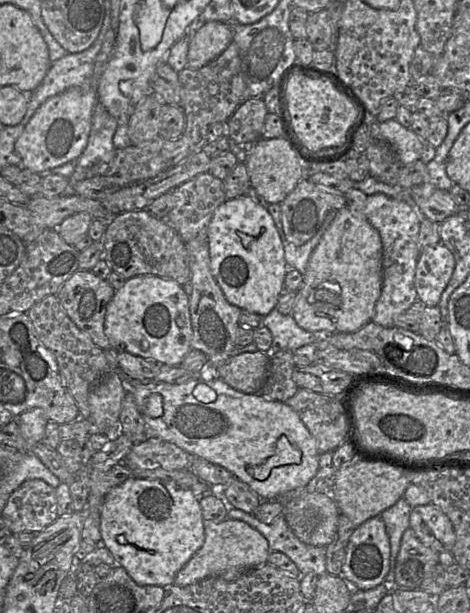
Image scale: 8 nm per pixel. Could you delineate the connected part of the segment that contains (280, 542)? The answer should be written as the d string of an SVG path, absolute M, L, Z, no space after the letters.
M234 507L229 508L227 517L243 521L259 531L267 539L269 549L287 555L296 564L301 575L313 572L320 577L327 573L326 547L312 546L300 541L288 526L283 513L271 524L265 524L254 514Z

